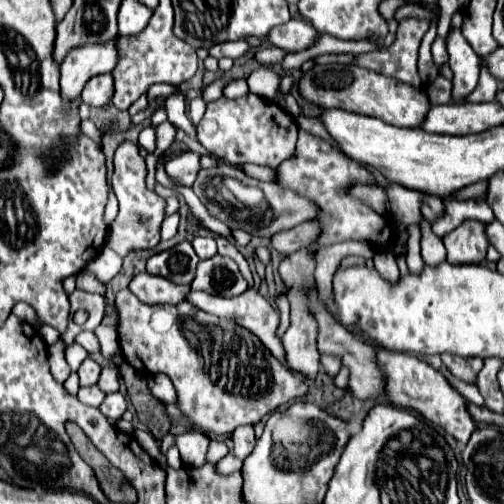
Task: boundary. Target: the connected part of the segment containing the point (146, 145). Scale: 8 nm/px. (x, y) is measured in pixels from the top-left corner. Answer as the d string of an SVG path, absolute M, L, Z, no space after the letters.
M152 127L144 128L138 137L139 146L143 147L147 152L153 153L156 149L156 136Z

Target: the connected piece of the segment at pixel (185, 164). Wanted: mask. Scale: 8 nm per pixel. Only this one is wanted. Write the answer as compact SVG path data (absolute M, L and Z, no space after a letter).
M186 151L174 159L170 159L166 163L166 173L170 179L180 181L184 187L192 187L196 173L200 169L200 161L198 161L198 153Z

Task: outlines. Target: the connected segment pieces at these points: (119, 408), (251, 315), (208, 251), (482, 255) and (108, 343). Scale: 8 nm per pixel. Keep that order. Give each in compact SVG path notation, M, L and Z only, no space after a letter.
M118 391L106 395L106 399L104 399L102 405L100 405L100 411L114 423L114 421L120 419L122 413L126 411L126 399L124 399L124 395L118 393Z
M246 289L242 295L238 297L218 297L218 295L210 295L210 293L204 293L204 291L192 291L188 293L188 299L190 303L194 303L196 307L200 307L202 311L208 311L212 315L218 315L218 317L226 317L226 319L232 319L236 323L240 323L242 327L246 327L248 331L252 331L254 335L260 337L260 341L264 341L264 345L272 351L272 355L276 355L276 359L280 359L280 363L286 363L286 351L284 351L284 345L282 345L282 339L276 335L276 329L280 325L280 313L256 291L256 289Z
M202 235L194 237L192 239L192 247L194 247L194 251L196 251L196 255L200 259L208 259L208 257L216 255L216 241L210 235L206 235L206 237L202 237Z
M464 221L442 241L446 245L450 265L462 265L462 263L478 265L486 261L488 239L484 233L484 225L480 221Z
M100 325L96 331L94 331L100 339L100 345L102 345L102 355L104 359L112 359L112 355L118 351L118 331L112 329L112 327L104 327Z

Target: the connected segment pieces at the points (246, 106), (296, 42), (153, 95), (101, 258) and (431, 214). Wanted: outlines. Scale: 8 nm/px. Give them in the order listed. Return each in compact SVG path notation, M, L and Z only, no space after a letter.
M246 93L246 97L242 99L220 97L208 103L206 113L198 123L198 141L220 161L230 165L256 163L274 169L294 153L296 135L296 119L280 105L260 99L254 93Z
M290 19L288 23L284 23L280 27L274 27L268 33L268 39L270 39L272 45L276 45L284 51L296 53L296 51L312 47L320 39L320 33L308 21Z
M166 83L152 85L152 87L148 89L148 101L156 101L156 99L160 99L160 97L170 97L174 91L176 91L174 85L166 85Z
M104 247L100 255L88 265L88 269L102 279L102 283L108 283L112 277L116 277L122 269L122 257L118 257L112 249Z
M430 195L430 197L426 197L424 199L424 205L422 205L422 215L426 217L426 221L428 223L434 223L440 215L444 215L446 213L446 207L444 207L444 201L440 199L440 197L434 197L434 195Z

